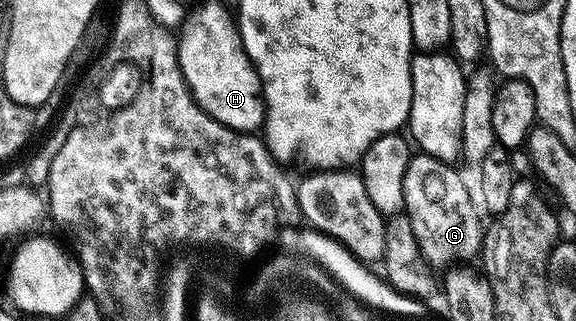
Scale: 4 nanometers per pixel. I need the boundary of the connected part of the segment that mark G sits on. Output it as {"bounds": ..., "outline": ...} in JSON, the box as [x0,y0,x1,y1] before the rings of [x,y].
{"bounds":[402,154,486,270],"outline":[[[413,154],[406,166],[406,178],[402,182],[404,206],[410,218],[410,226],[414,226],[414,234],[420,240],[425,260],[436,270],[455,262],[471,261],[468,260],[471,256],[479,257],[486,235],[486,229],[480,225],[481,213],[474,203],[473,193],[472,196],[468,193],[463,178],[456,170],[445,160]]]}

